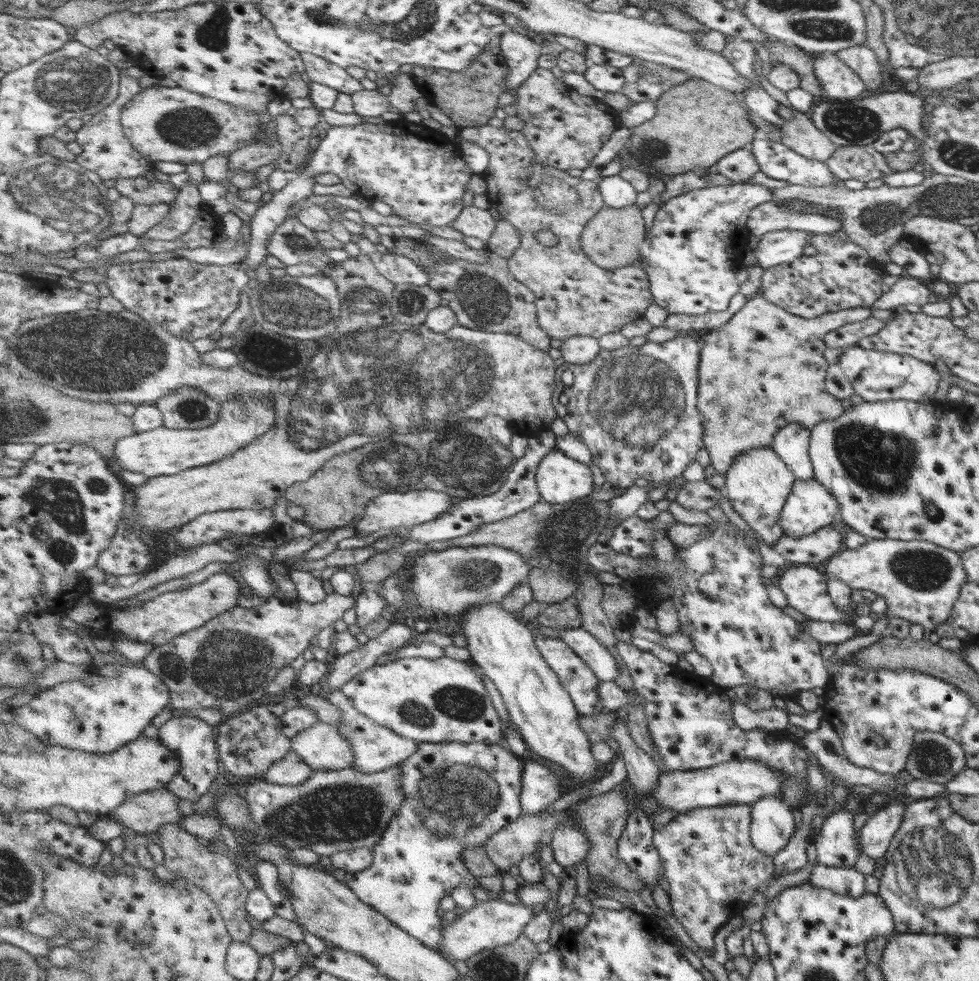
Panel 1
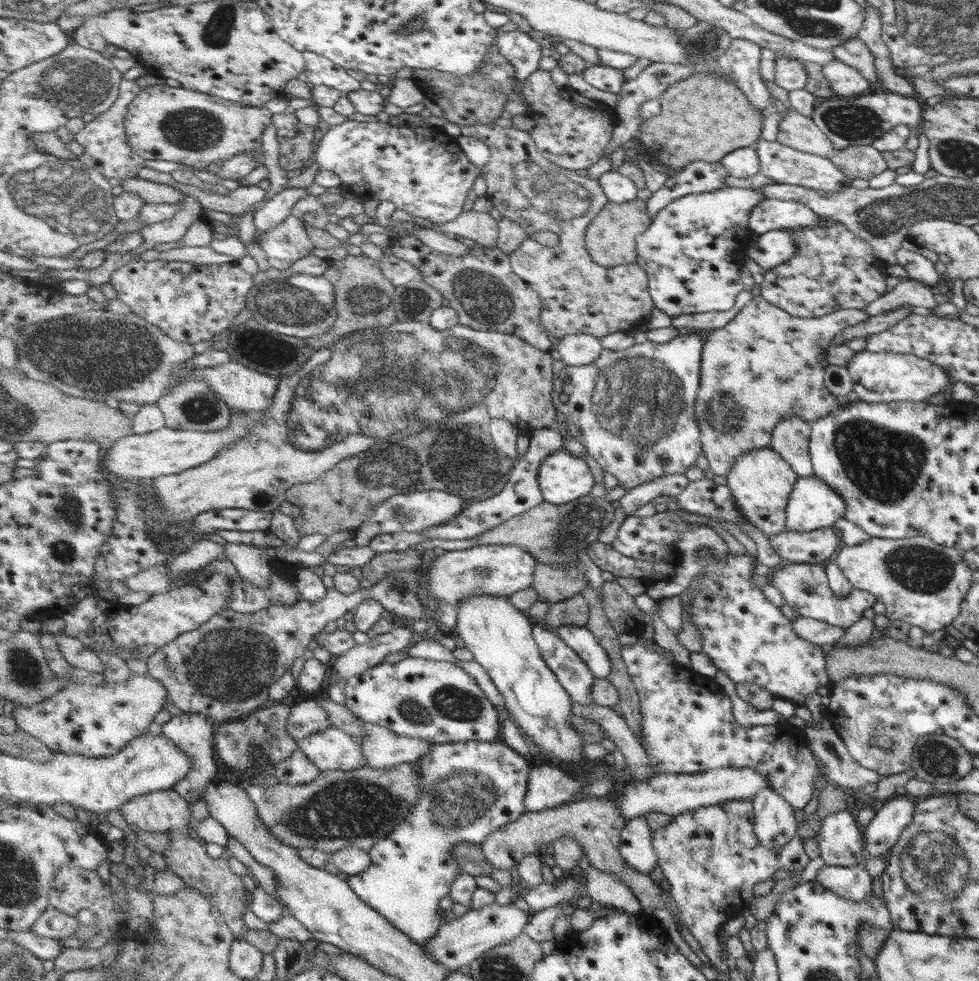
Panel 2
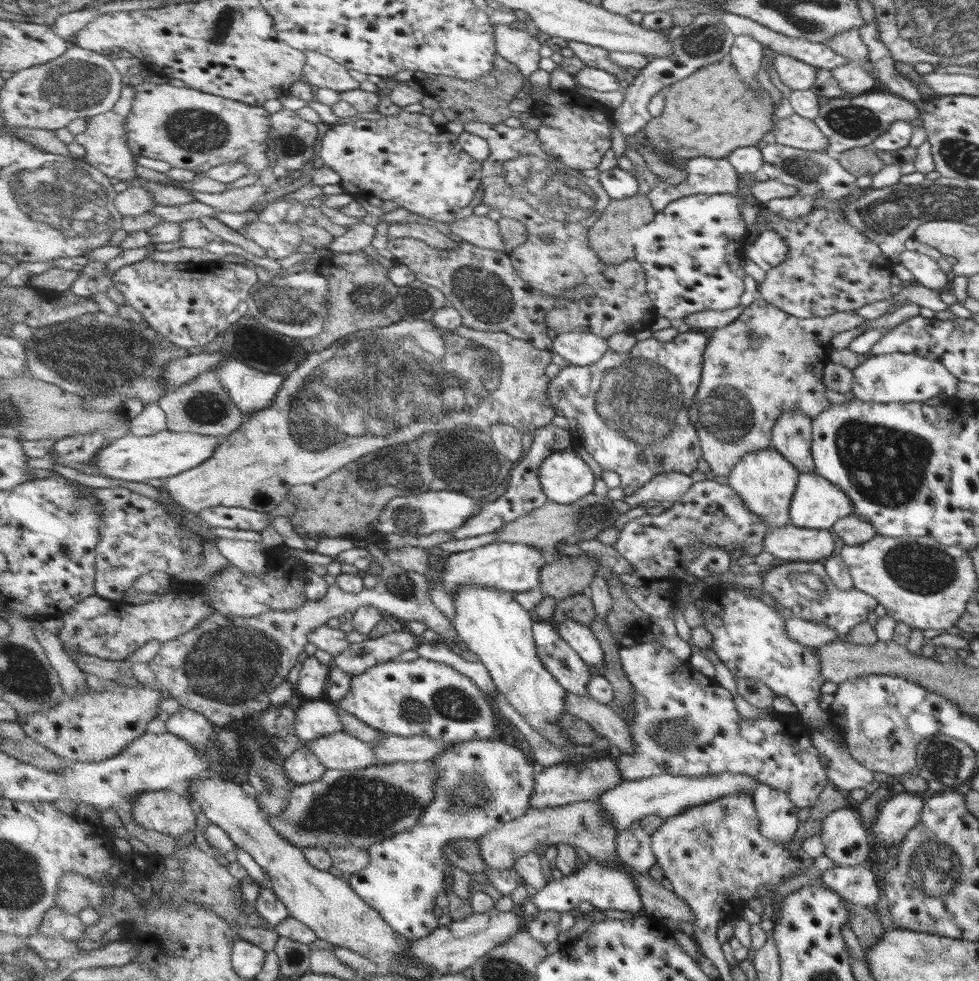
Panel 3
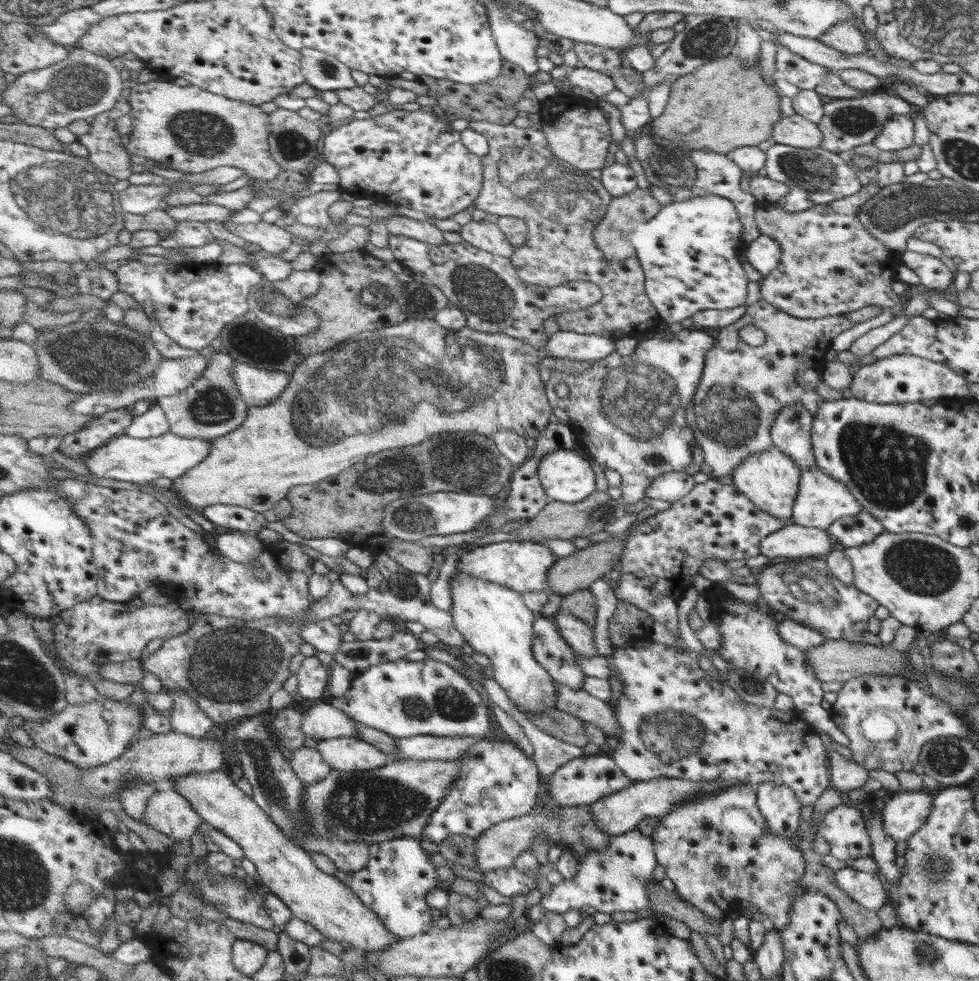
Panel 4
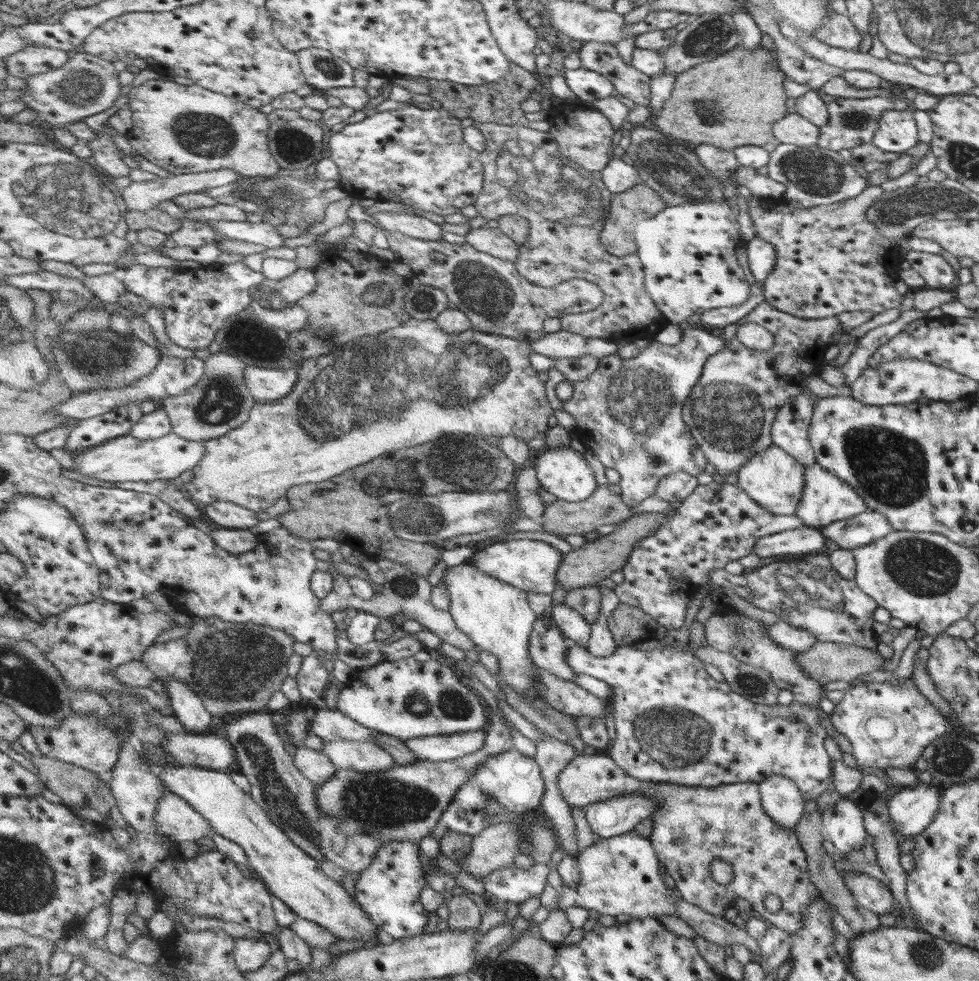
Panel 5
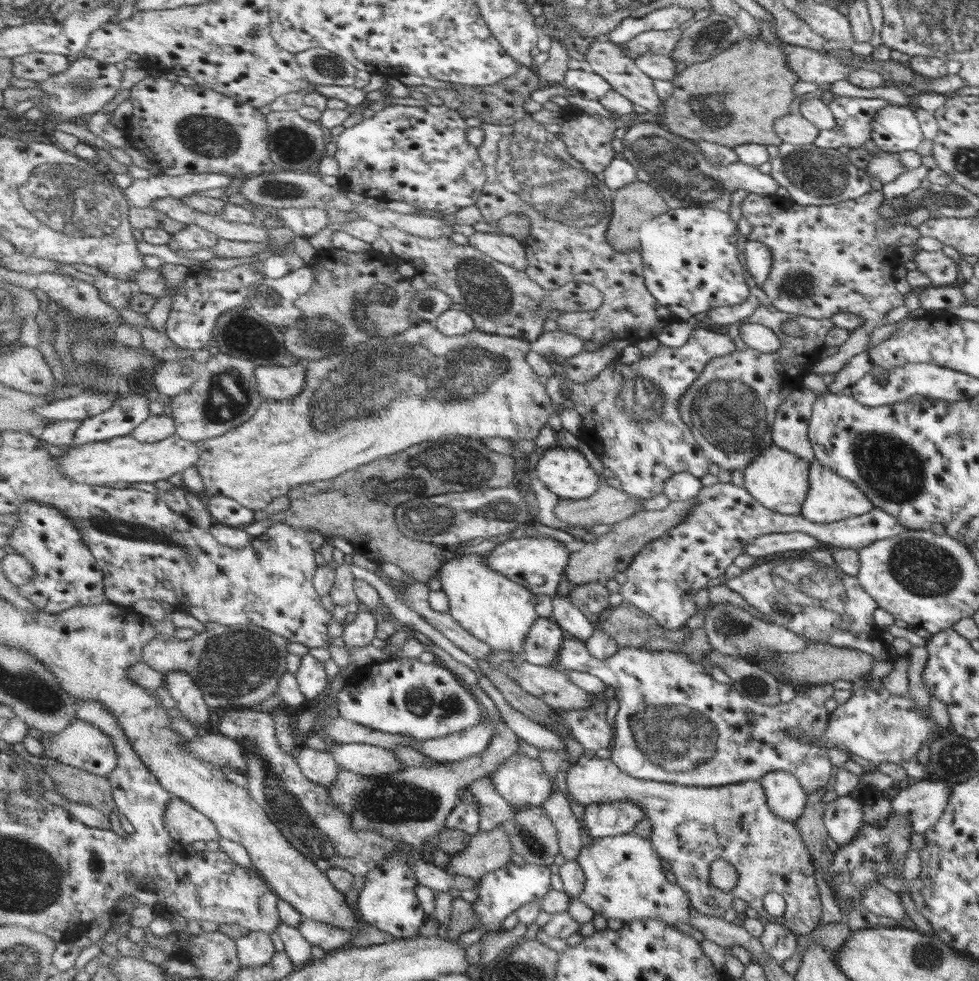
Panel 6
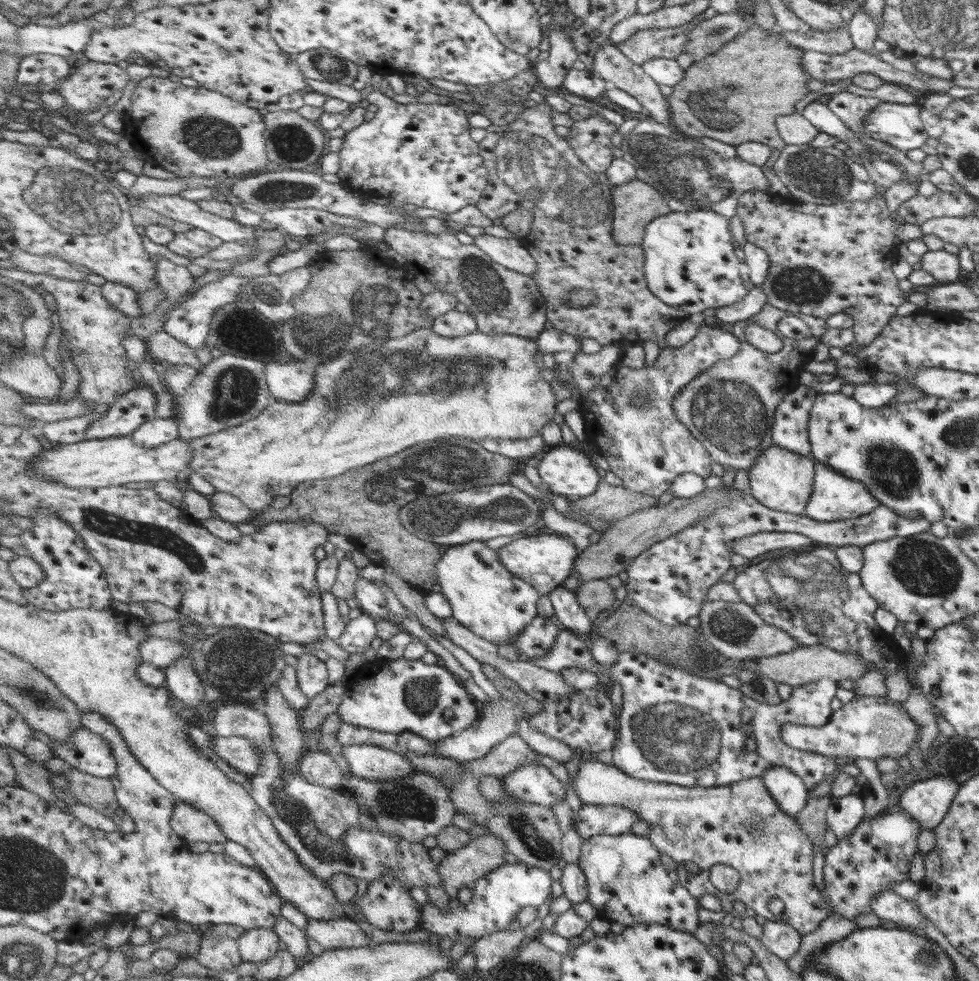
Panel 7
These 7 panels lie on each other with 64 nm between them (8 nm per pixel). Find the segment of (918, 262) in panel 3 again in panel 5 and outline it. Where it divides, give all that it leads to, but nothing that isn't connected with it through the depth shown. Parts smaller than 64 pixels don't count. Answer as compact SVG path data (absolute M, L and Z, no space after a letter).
M911 250L905 254L904 261L925 280L924 288L947 291L954 287L956 273L939 254Z

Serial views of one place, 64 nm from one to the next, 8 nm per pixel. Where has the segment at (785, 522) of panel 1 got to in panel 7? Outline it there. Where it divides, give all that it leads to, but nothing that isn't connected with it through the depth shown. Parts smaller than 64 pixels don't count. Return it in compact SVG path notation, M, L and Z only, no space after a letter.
M814 462L813 465L813 485L811 485L811 495L805 503L805 516L815 522L833 522L847 520L853 517L866 515L871 512L879 502L855 480L841 476L833 468L827 465Z

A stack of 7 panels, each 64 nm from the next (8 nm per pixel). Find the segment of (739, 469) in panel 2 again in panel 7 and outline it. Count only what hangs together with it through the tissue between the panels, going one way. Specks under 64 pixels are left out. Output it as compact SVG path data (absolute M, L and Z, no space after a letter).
M771 444L754 460L754 466L746 470L750 494L771 510L805 515L805 503L811 495L811 485L813 485L814 462L809 456L798 456Z

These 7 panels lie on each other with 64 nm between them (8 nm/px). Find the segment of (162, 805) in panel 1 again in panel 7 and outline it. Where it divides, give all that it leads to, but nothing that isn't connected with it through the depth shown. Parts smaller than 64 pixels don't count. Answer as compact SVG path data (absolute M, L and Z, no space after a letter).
M177 800L175 811L171 817L171 828L187 844L191 842L225 844L225 841L229 839L209 814L180 800Z

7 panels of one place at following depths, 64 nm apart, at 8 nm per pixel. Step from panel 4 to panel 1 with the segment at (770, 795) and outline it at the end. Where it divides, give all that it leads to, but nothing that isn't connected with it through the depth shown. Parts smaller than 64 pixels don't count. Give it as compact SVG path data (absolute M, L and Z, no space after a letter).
M774 797L750 805L750 840L763 856L779 852L794 831L791 808Z

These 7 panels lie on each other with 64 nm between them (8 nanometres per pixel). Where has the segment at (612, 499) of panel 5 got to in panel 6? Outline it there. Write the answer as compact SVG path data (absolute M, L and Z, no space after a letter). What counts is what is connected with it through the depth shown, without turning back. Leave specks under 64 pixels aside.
M602 482L598 491L585 500L560 499L554 506L555 516L567 526L587 528L595 524L608 526L621 522L642 507L645 500L633 500L623 489Z

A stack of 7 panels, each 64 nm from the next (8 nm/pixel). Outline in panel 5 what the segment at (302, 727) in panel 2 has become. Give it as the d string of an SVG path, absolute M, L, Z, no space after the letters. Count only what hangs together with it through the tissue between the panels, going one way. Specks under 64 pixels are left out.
M337 708L317 709L315 717L310 722L309 731L324 742L338 740L377 742L374 740L375 731L362 726Z

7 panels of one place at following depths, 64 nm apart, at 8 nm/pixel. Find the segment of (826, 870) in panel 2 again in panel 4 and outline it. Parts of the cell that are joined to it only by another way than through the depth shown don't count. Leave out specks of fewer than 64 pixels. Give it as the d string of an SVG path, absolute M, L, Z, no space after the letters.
M841 868L834 870L831 878L841 892L867 910L877 912L881 905L888 902L885 884L877 874Z

